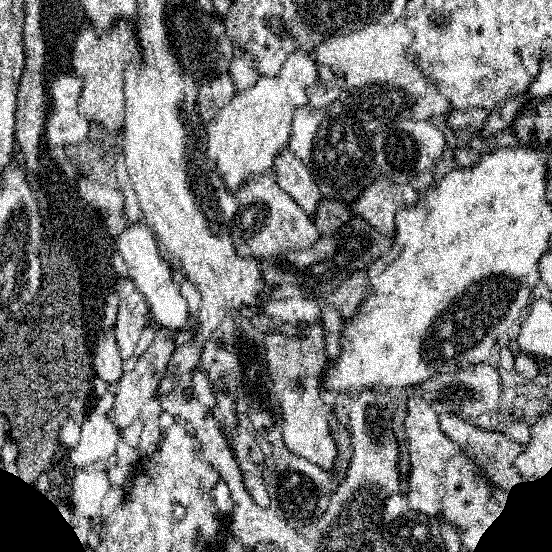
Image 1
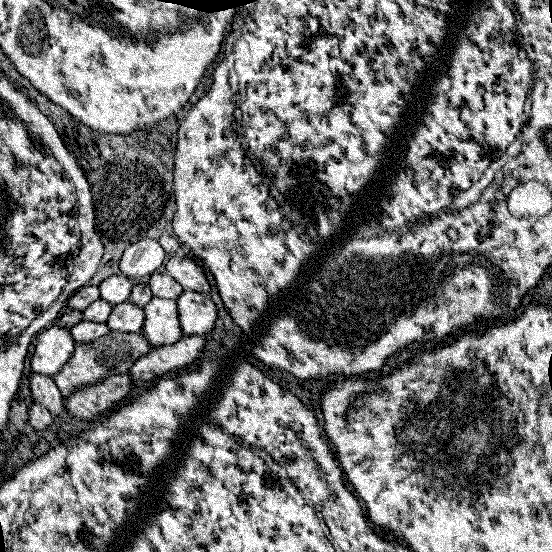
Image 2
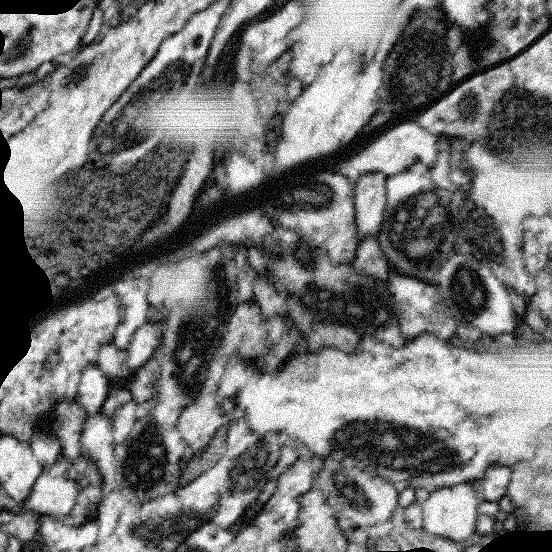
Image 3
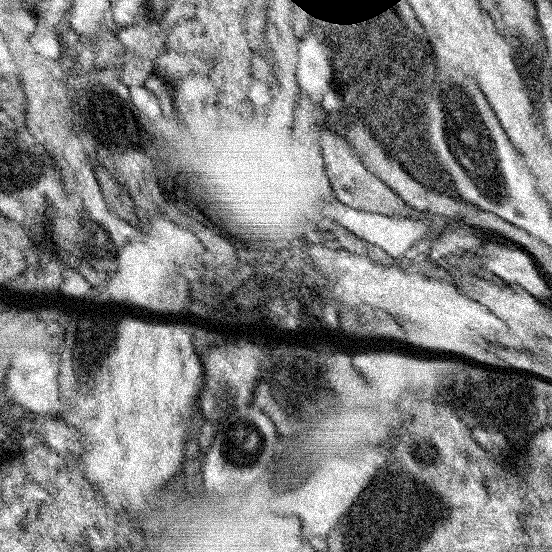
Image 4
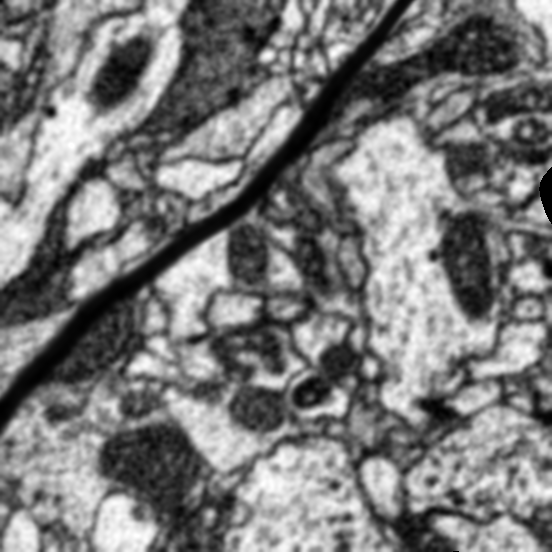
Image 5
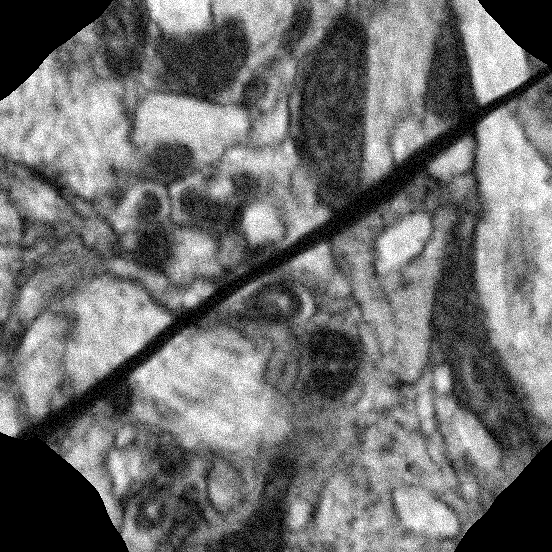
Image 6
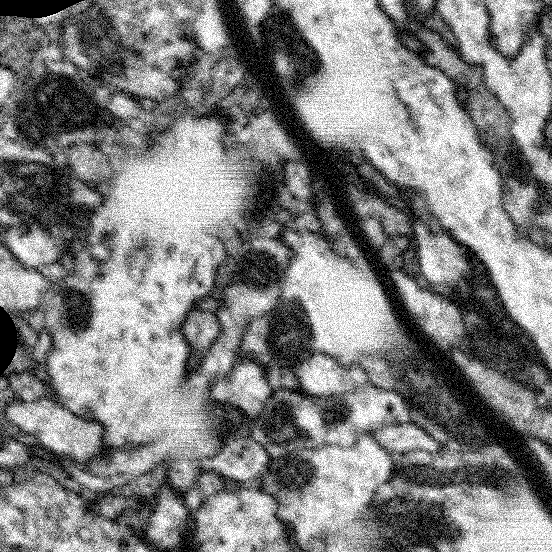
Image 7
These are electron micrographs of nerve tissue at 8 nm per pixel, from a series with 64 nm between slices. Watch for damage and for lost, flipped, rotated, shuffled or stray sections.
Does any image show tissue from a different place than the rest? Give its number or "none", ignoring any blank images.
2

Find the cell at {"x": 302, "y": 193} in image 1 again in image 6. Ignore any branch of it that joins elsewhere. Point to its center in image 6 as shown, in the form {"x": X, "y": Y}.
{"x": 261, "y": 222}

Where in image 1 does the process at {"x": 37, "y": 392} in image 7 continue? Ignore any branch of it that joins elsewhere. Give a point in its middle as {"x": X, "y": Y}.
{"x": 525, "y": 365}

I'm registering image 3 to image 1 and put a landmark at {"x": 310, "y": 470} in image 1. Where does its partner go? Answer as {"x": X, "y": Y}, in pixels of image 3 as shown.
{"x": 172, "y": 452}

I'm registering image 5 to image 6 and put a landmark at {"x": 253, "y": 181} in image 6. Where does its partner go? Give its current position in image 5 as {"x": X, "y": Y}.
{"x": 204, "y": 343}

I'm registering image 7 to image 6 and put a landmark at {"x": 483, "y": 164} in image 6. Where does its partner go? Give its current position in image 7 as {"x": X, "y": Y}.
{"x": 454, "y": 227}

